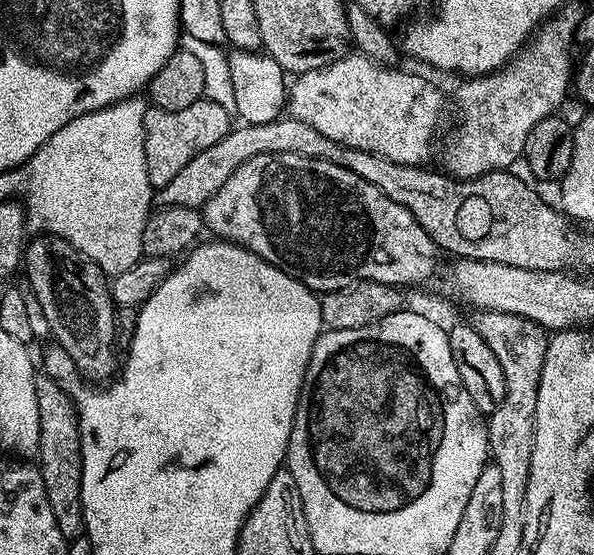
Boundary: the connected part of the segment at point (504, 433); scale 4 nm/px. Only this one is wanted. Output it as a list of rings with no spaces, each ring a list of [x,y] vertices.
[[[479,310],[474,313],[475,328],[489,342],[489,348],[501,362],[505,373],[505,398],[490,413],[487,437],[494,464],[507,480],[527,480],[533,458],[535,441],[535,415],[537,414],[537,390],[541,386],[541,370],[545,366],[545,354],[549,339],[548,329],[537,322],[508,312]]]

